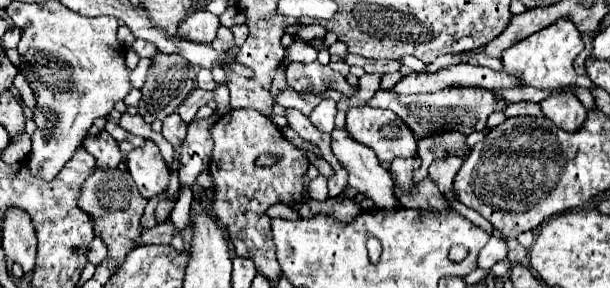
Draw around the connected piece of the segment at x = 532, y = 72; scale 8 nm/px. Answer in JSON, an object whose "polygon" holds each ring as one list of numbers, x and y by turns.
{"polygon":[[562,18,556,24,524,38,522,42,510,46,508,50,504,50,502,54,502,72,518,78,522,82,522,86,534,86,540,90,556,90,556,88,564,88,570,84,576,84,586,89,591,89,594,83,588,76,578,75,574,70,574,58,584,50,584,42,580,32,576,30,576,26]]}

